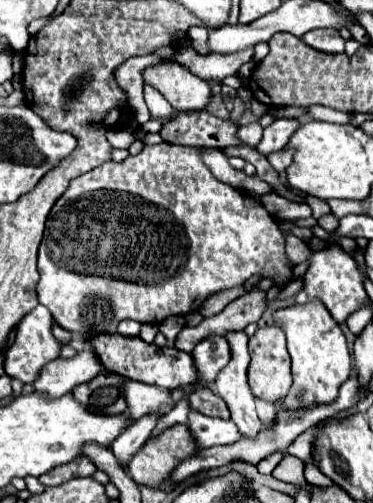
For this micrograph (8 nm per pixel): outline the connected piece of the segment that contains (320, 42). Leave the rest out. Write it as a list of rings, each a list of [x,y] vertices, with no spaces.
[[[317,29],[317,31],[307,31],[303,37],[301,37],[309,47],[317,49],[317,51],[323,51],[323,53],[343,53],[343,47],[345,47],[345,41],[343,37],[339,35],[337,29]]]

